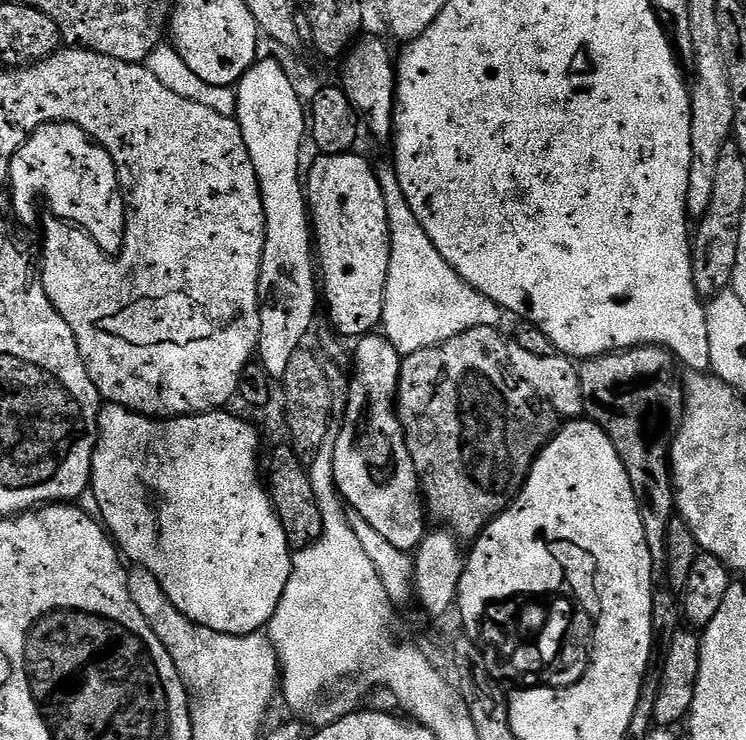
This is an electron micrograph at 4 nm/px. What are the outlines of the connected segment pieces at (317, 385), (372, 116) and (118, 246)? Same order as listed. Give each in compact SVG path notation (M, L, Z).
M297 350L286 366L282 383L284 383L284 416L288 419L288 432L292 435L290 446L301 458L311 458L321 451L324 439L328 436L328 423L332 420L332 384L328 381L328 372L320 365L321 357L312 352Z
M363 33L347 51L342 60L340 87L350 98L363 129L371 136L388 143L393 139L393 110L395 108L396 72L394 56L385 42L374 34Z
M64 121L44 124L15 152L10 170L12 208L22 225L37 222L38 200L42 197L57 219L84 229L108 255L119 255L124 248L126 206L116 163L87 132Z

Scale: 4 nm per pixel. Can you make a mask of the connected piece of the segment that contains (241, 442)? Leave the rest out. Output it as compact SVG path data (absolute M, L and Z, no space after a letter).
M105 403L100 410L100 434L96 438L96 449L94 450L94 458L92 459L92 483L90 491L94 494L94 498L98 498L98 506L100 507L100 520L105 529L110 533L115 545L120 549L121 553L133 565L150 570L150 574L154 574L158 578L158 582L162 586L164 593L170 598L170 602L174 602L174 606L178 606L178 610L182 610L182 614L186 614L186 618L190 618L198 626L206 626L210 630L218 630L222 634L230 634L231 636L251 636L259 633L261 629L267 625L269 618L274 614L274 610L278 610L278 602L282 598L282 594L286 590L286 582L290 578L290 570L292 569L293 549L288 546L286 538L286 530L282 530L282 522L278 518L278 514L272 505L272 498L268 494L265 481L262 479L262 468L256 465L256 451L260 448L260 436L256 433L256 428L252 424L247 424L240 416L231 416L228 410L217 410L215 412L200 412L197 416L173 416L171 418L153 418L144 416L140 412L131 412L129 408L123 408L117 404Z

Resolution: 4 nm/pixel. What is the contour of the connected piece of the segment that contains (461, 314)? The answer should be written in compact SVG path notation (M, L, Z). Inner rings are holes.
M377 163L375 170L382 194L386 198L388 237L392 240L390 266L386 274L384 309L380 319L382 335L394 345L401 357L406 357L423 348L438 346L466 330L499 329L502 310L494 302L490 302L490 298L486 298L481 292L474 290L474 286L466 283L450 266L450 262L446 262L446 258L442 258L442 254L438 254L438 250L434 250L434 242L430 242L430 234L426 234L426 230L422 230L422 222L418 222L418 218L414 218L414 210L410 210L410 202L406 202L406 194L400 192L401 183L398 182L395 167L391 163Z

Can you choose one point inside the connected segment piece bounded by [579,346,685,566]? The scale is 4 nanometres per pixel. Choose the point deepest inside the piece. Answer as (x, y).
(636, 398)

